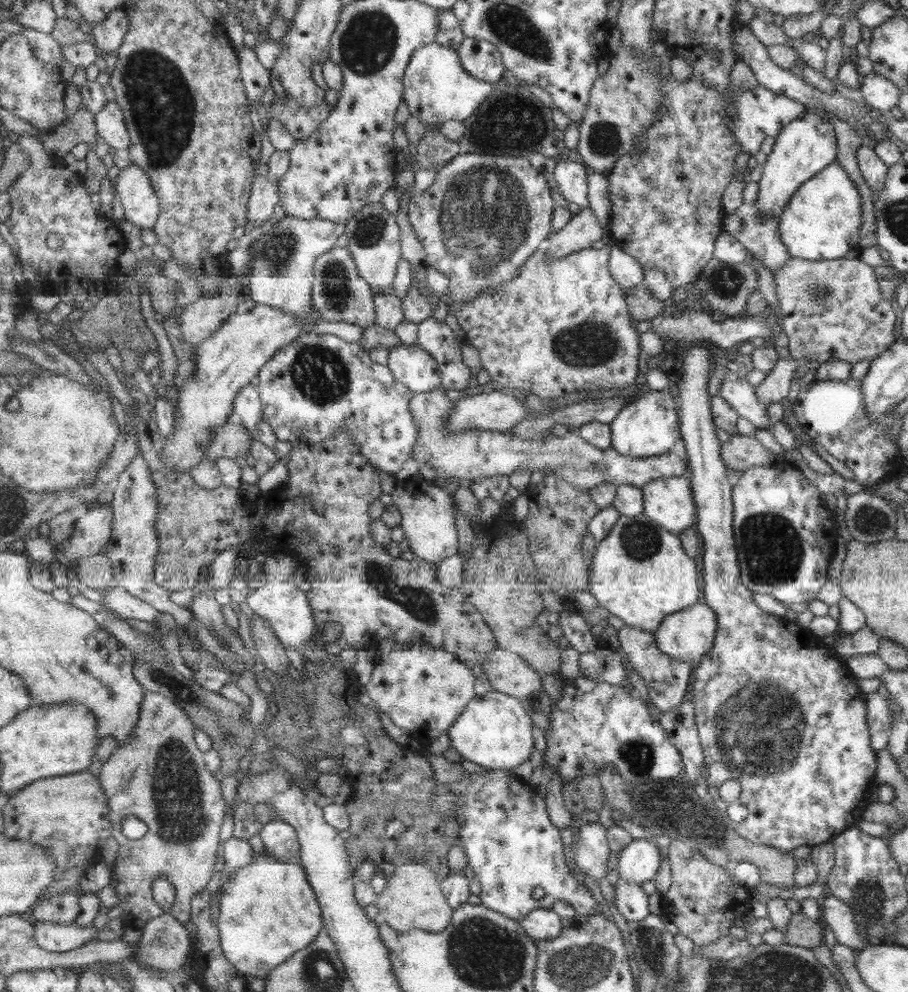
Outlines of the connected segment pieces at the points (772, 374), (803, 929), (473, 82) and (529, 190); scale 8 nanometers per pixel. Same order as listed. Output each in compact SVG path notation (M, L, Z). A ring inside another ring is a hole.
M790 356L778 358L765 378L754 387L757 400L767 405L780 402L781 398L791 396L793 394L792 389L794 389L790 384L791 377L794 373L803 372L809 366L811 366L809 362L793 359Z
M803 913L791 915L783 929L784 942L801 948L812 949L823 944L823 928L819 921L811 921Z
M437 41L422 46L412 54L404 85L404 101L408 104L410 113L424 120L428 129L439 129L448 120L466 121L497 89L510 86L504 78L500 82L491 83L469 74L458 51Z
M463 152L450 160L441 174L437 176L433 184L425 193L414 193L408 205L408 217L414 227L414 233L421 241L426 257L424 264L440 270L449 278L449 303L465 303L465 300L475 300L480 294L486 292L490 286L499 286L504 282L513 280L518 275L518 270L528 261L527 258L533 256L547 243L548 239L555 233L552 226L554 211L556 208L555 200L551 195L551 188L547 183L546 177L540 174L526 156L483 156L478 152Z

